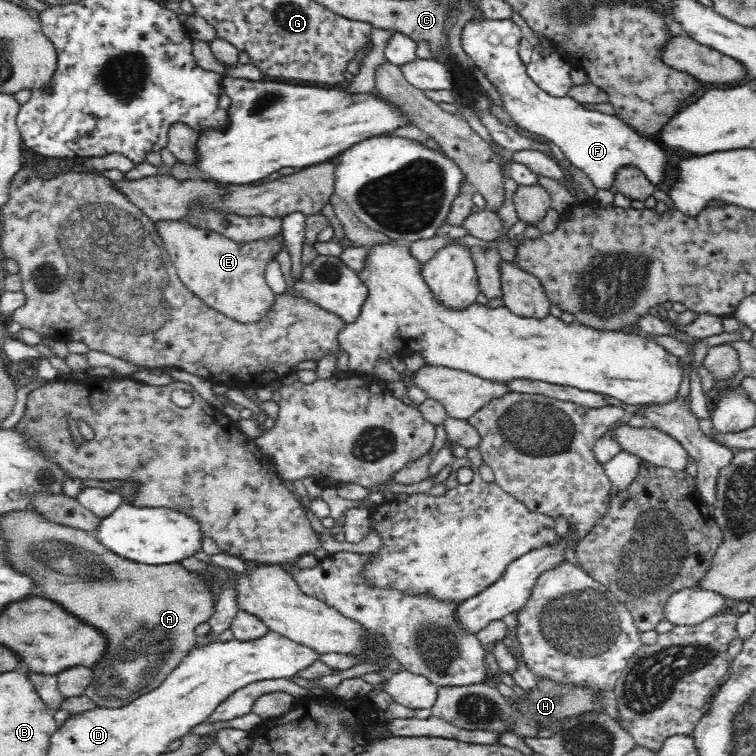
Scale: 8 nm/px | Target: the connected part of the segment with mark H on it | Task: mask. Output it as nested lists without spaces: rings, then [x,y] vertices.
[[[536,676],[536,686],[526,690],[525,695],[515,695],[514,699],[509,699],[502,695],[496,687],[490,687],[485,683],[470,686],[445,686],[439,687],[437,699],[431,711],[434,717],[446,720],[462,730],[490,731],[498,733],[498,736],[511,730],[522,740],[537,739],[542,730],[552,730],[553,735],[555,735],[562,730],[561,726],[568,719],[578,715],[605,713],[604,707],[602,707],[603,691],[588,682],[573,684],[562,680],[550,680],[545,676]]]

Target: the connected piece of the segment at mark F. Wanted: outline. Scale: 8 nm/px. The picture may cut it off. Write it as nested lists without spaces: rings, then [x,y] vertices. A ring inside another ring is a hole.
[[[511,19],[468,21],[462,30],[464,53],[496,86],[506,111],[517,125],[552,140],[574,167],[586,173],[596,189],[610,191],[622,168],[638,168],[655,187],[670,178],[669,158],[658,146],[657,139],[642,136],[616,114],[586,110],[570,96],[554,98],[543,92],[522,66],[519,58],[522,39],[522,30]]]

